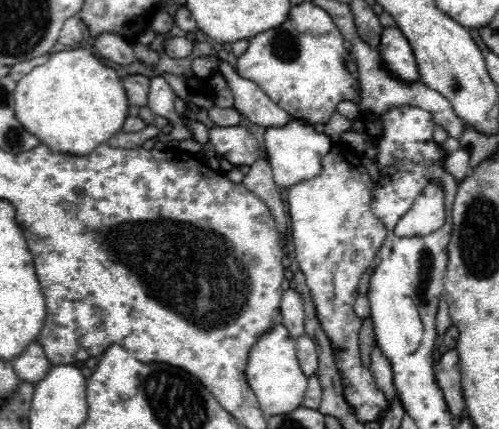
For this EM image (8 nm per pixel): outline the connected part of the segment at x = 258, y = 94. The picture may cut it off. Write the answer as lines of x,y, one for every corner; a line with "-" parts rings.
221,62
219,72
223,74
233,92
233,106
249,122
259,124
263,128
281,128
291,120
291,116
283,112
283,108
279,108
255,82
241,78
227,62

